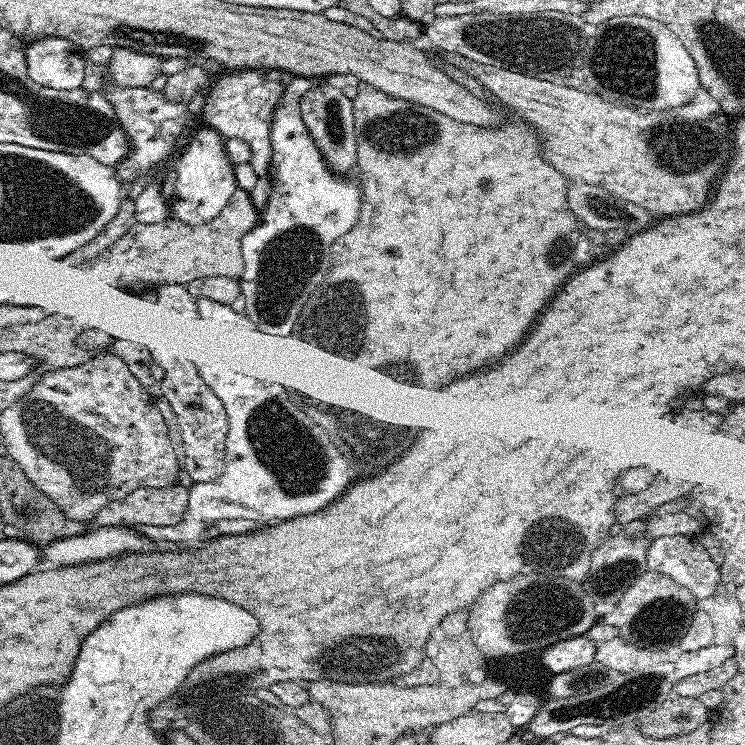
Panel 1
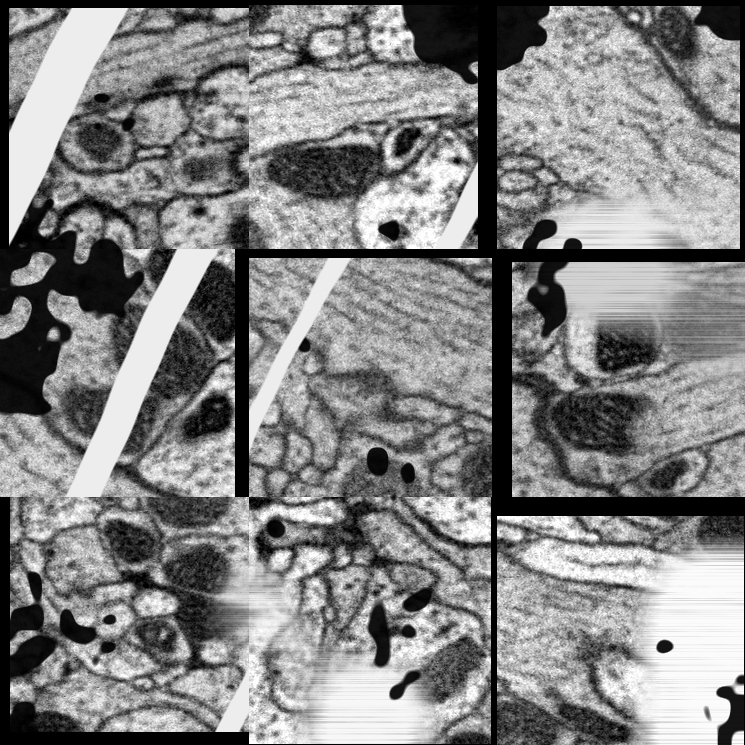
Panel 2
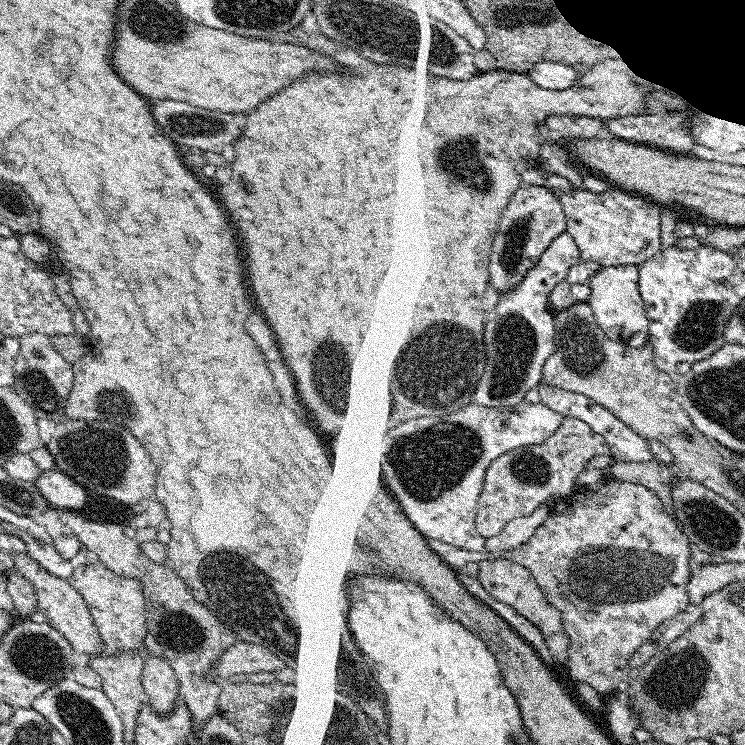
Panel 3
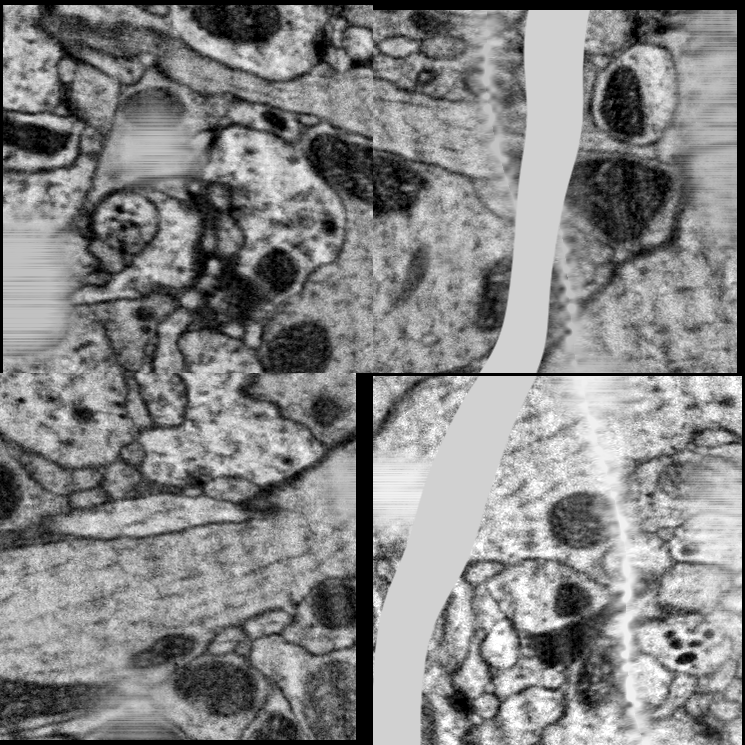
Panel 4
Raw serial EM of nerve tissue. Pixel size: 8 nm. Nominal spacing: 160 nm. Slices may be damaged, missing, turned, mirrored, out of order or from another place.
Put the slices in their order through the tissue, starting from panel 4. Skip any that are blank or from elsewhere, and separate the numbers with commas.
4, 2, 1, 3

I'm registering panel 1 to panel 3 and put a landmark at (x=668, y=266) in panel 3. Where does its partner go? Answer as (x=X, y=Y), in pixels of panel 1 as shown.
(x=184, y=109)

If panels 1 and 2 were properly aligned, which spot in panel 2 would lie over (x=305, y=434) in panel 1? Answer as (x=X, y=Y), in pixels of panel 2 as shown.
(x=181, y=417)

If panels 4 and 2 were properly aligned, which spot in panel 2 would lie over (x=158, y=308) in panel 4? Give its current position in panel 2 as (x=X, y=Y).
(x=315, y=569)

